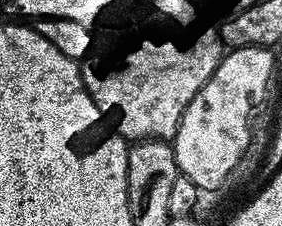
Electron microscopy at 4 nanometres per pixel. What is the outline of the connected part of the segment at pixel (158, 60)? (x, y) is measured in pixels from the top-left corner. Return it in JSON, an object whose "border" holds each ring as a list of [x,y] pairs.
{"border":[[[206,32],[203,36],[142,36],[123,56],[115,58],[111,64],[94,64],[91,68],[88,66],[82,68],[82,80],[86,83],[86,92],[92,98],[92,102],[96,102],[96,106],[102,112],[103,117],[112,125],[113,131],[121,136],[127,142],[137,142],[140,140],[165,140],[173,141],[174,135],[178,133],[178,127],[182,121],[184,110],[188,110],[188,106],[192,102],[192,98],[196,98],[196,94],[208,82],[208,78],[212,78],[212,74],[216,70],[216,66],[222,61],[224,55],[224,45],[217,35],[214,36],[210,32]]]}

